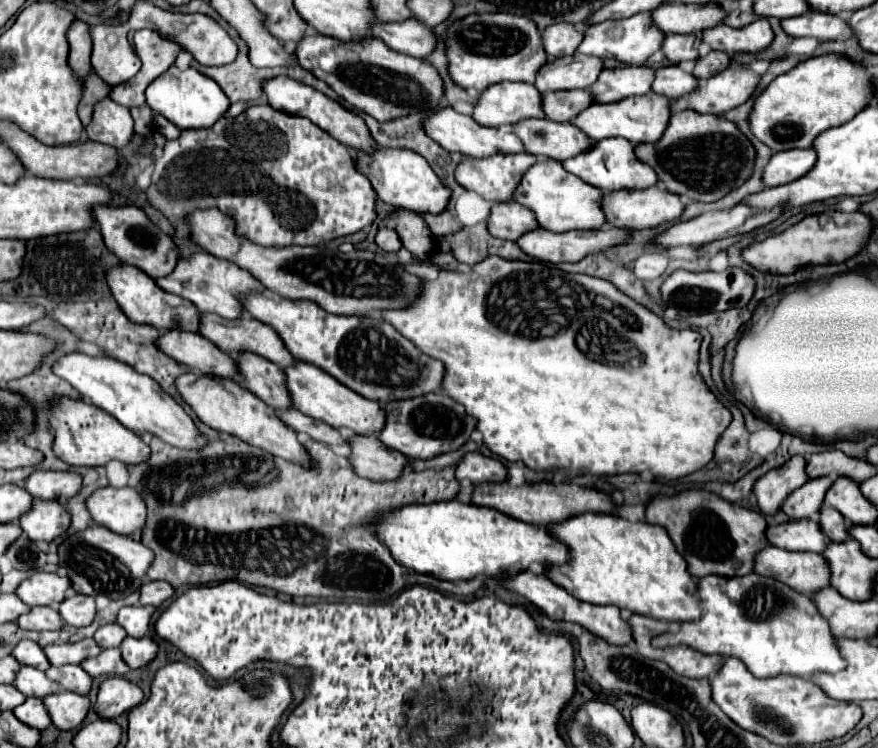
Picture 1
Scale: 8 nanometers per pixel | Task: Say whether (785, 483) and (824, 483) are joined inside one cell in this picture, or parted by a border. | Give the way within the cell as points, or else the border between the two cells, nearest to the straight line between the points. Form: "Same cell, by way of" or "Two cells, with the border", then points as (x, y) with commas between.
Two cells, with the border (780, 511), (787, 495), (802, 487), (808, 482), (808, 478)

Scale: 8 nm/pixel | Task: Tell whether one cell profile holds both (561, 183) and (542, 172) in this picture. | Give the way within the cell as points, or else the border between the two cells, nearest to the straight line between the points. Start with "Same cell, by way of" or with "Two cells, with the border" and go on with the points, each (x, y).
Same cell, by way of (550, 187)

